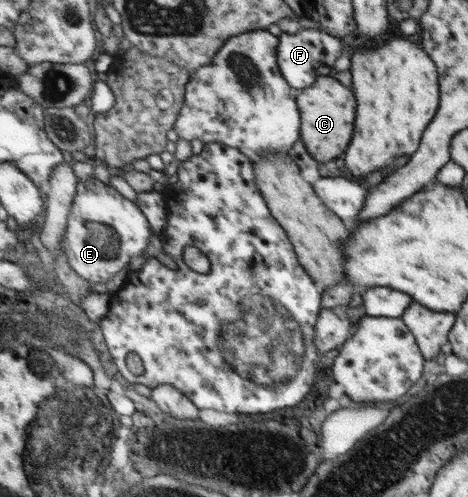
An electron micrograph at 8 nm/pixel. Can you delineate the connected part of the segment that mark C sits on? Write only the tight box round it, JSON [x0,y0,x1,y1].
[300,77,354,163]

